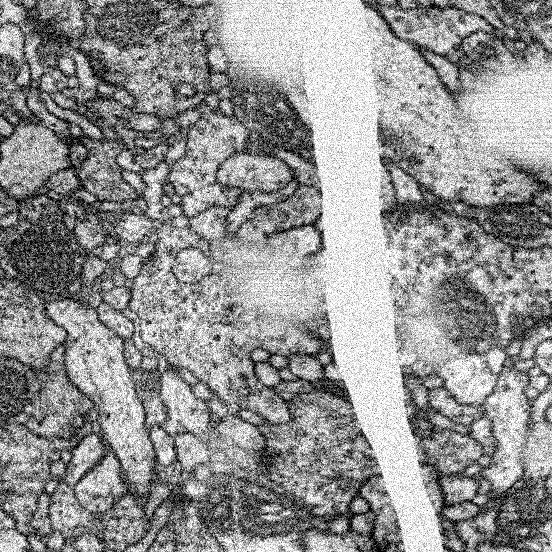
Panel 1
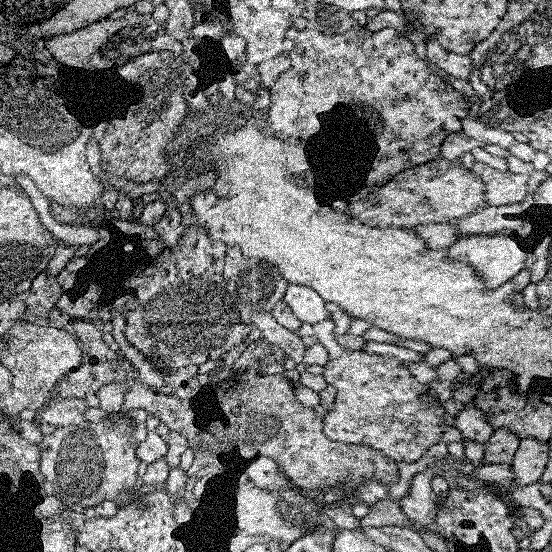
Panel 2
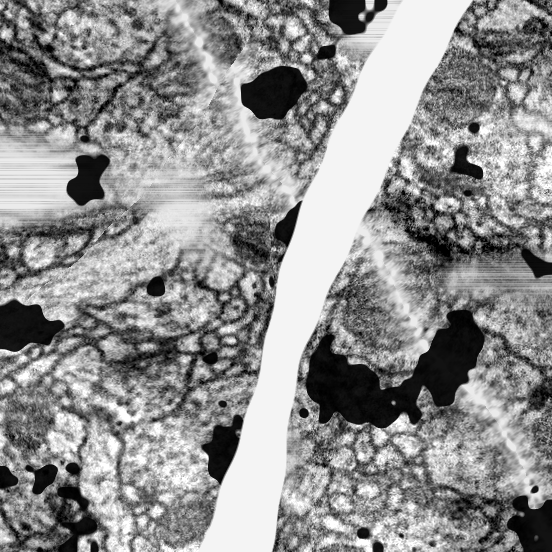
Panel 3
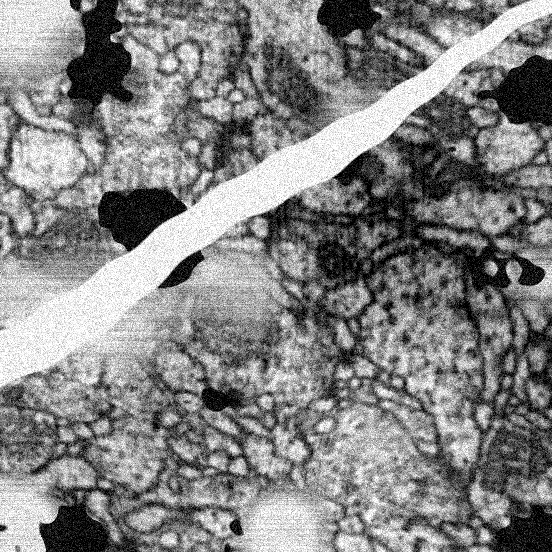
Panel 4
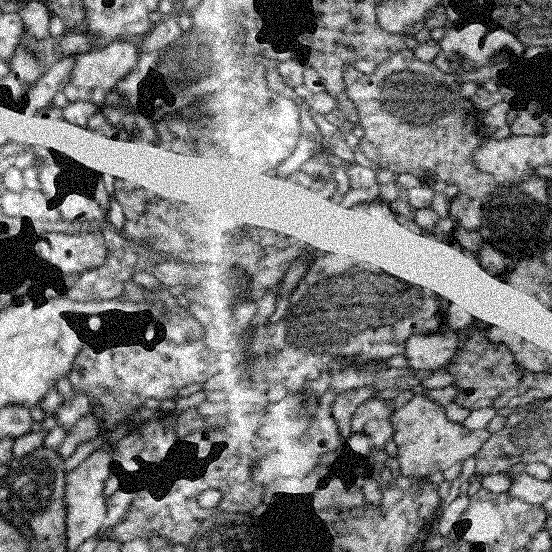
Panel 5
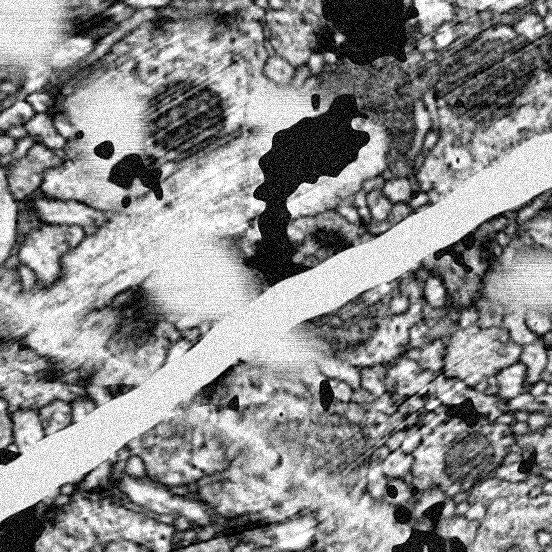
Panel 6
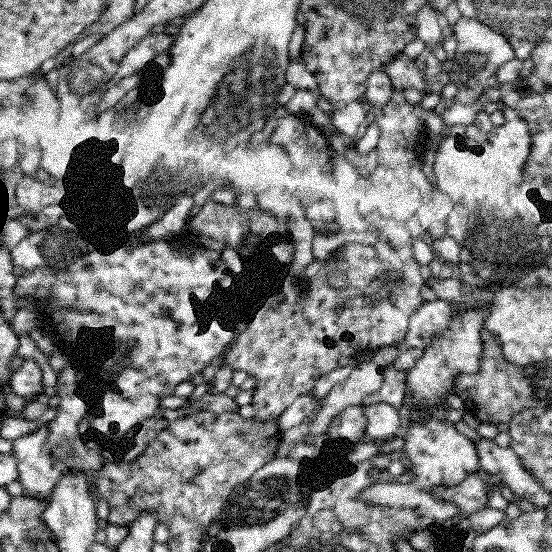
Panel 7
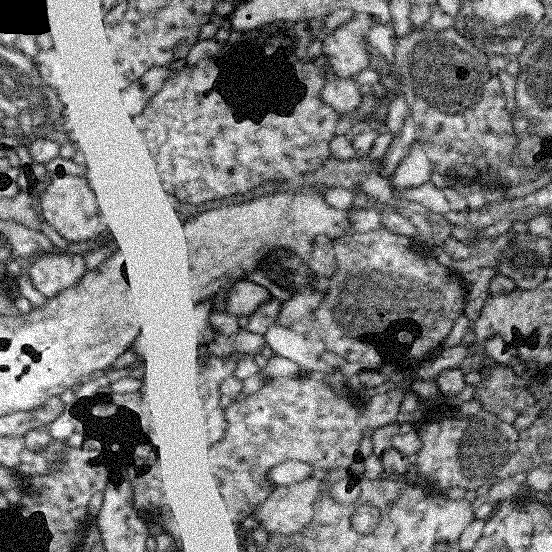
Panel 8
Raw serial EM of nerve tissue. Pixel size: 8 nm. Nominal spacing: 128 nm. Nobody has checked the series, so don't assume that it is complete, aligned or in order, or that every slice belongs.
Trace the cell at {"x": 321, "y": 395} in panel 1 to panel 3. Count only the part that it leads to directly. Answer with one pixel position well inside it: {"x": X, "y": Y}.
{"x": 178, "y": 455}

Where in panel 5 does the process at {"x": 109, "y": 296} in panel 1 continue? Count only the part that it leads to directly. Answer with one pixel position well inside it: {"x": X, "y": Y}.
{"x": 492, "y": 261}

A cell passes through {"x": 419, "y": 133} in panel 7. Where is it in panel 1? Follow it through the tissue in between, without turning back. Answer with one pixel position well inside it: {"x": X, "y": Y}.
{"x": 100, "y": 176}

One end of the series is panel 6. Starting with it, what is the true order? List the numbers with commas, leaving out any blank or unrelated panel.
6, 2, 8, 3, 5, 4, 7, 1

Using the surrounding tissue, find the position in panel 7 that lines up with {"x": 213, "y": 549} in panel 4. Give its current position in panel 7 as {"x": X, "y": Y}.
{"x": 345, "y": 529}

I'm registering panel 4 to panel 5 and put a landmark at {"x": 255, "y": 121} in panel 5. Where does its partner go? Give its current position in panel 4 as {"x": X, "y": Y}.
{"x": 278, "y": 123}

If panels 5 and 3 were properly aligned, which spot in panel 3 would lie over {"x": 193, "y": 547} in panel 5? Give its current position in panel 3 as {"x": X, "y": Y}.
{"x": 169, "y": 515}

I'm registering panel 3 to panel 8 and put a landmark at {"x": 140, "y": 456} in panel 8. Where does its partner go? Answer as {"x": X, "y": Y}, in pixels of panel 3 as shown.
{"x": 133, "y": 425}

